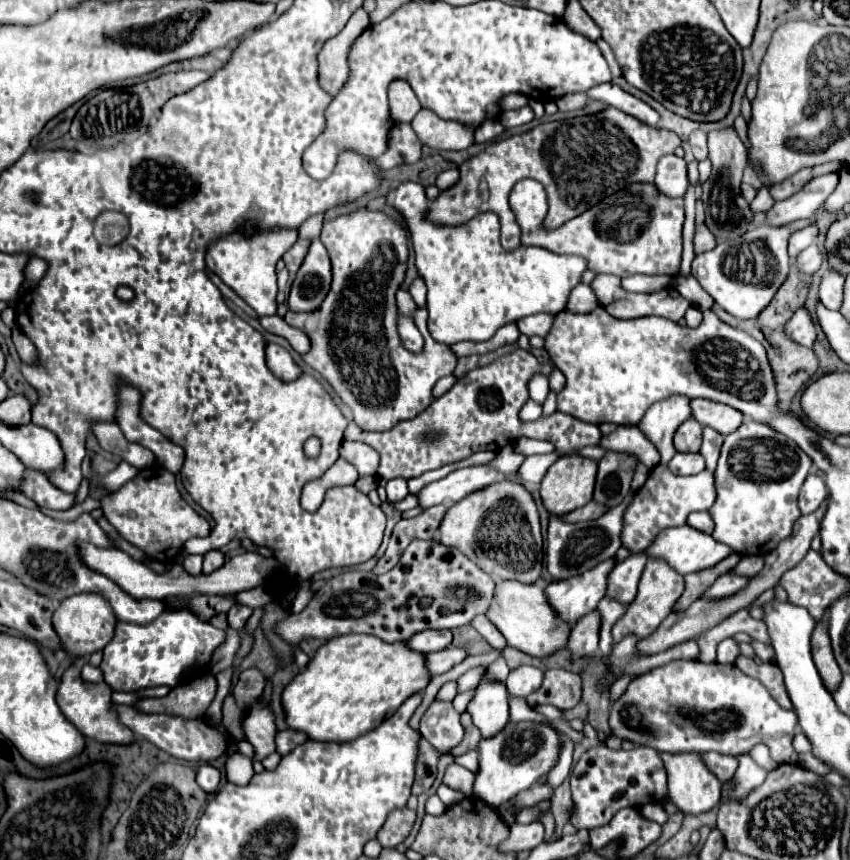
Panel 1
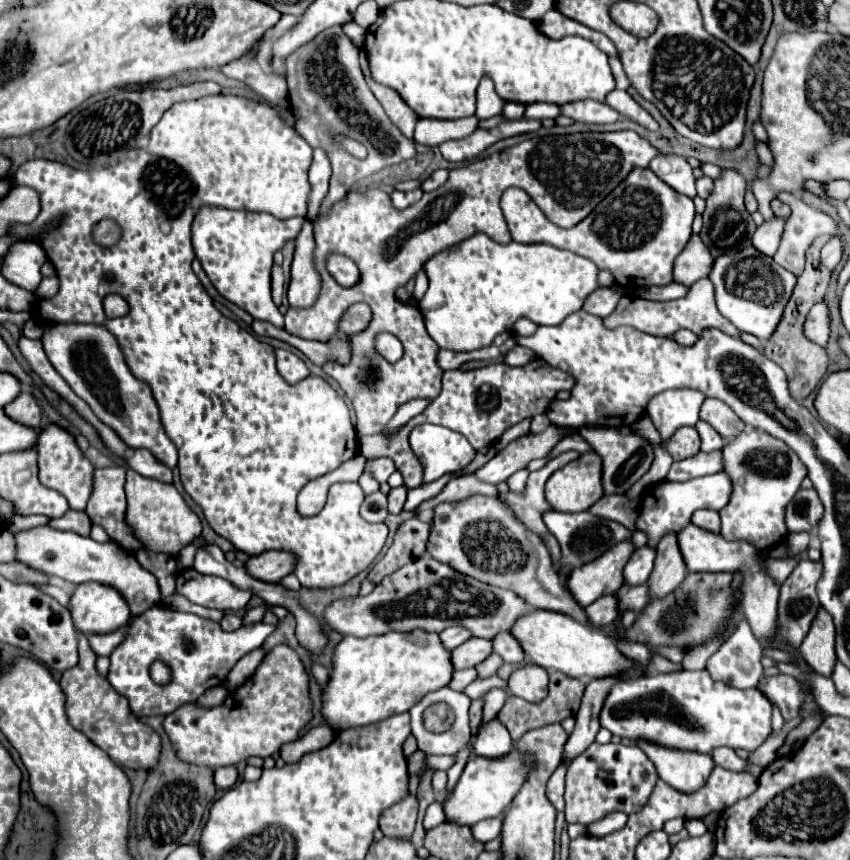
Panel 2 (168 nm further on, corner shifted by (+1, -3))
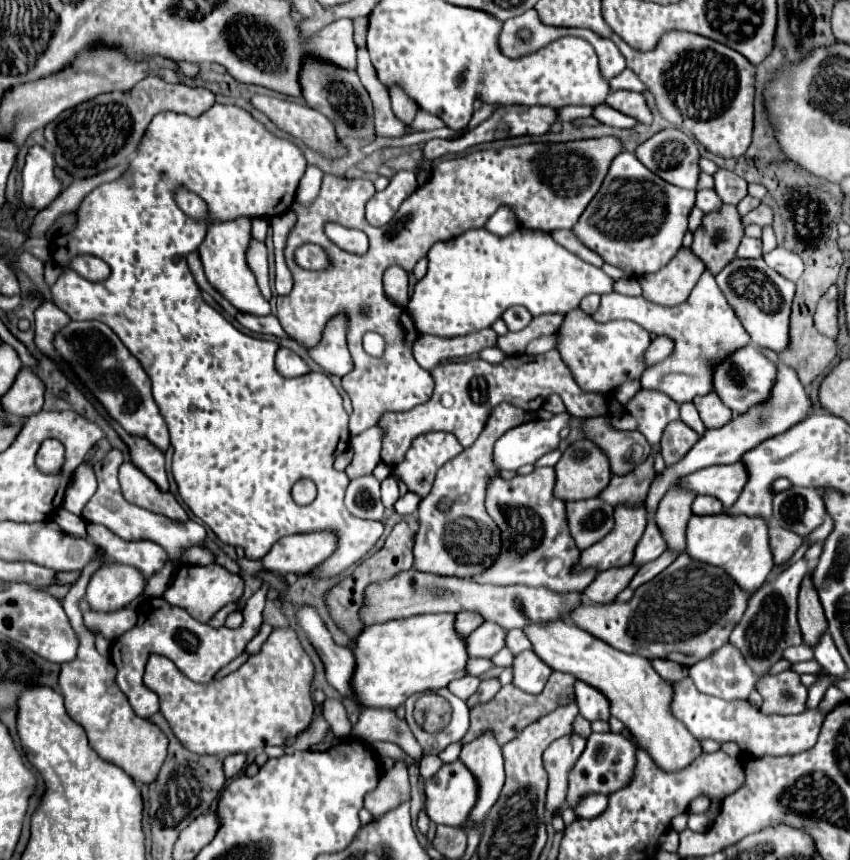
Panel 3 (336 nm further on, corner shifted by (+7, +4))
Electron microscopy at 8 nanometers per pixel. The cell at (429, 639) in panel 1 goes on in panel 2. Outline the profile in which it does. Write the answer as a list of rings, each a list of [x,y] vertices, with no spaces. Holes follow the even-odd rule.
[[[450,626],[450,628],[446,628],[446,630],[440,634],[440,638],[442,638],[442,642],[444,642],[444,646],[446,646],[448,650],[458,648],[458,646],[464,644],[470,636],[472,636],[470,630],[466,630],[464,626]]]

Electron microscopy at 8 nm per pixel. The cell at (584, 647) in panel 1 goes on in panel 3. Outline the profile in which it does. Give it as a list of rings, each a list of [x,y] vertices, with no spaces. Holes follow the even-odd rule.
[[[626,565],[622,569],[608,569],[594,577],[594,581],[582,591],[584,597],[596,605],[606,605],[616,599],[616,595],[628,587],[636,573],[636,565]]]

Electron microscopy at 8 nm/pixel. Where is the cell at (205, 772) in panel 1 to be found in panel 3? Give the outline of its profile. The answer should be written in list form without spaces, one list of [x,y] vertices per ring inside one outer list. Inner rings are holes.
[[[228,755],[226,759],[224,759],[224,775],[228,777],[228,779],[232,779],[232,777],[236,777],[238,773],[240,773],[240,769],[244,767],[244,761],[246,761],[246,755]]]

